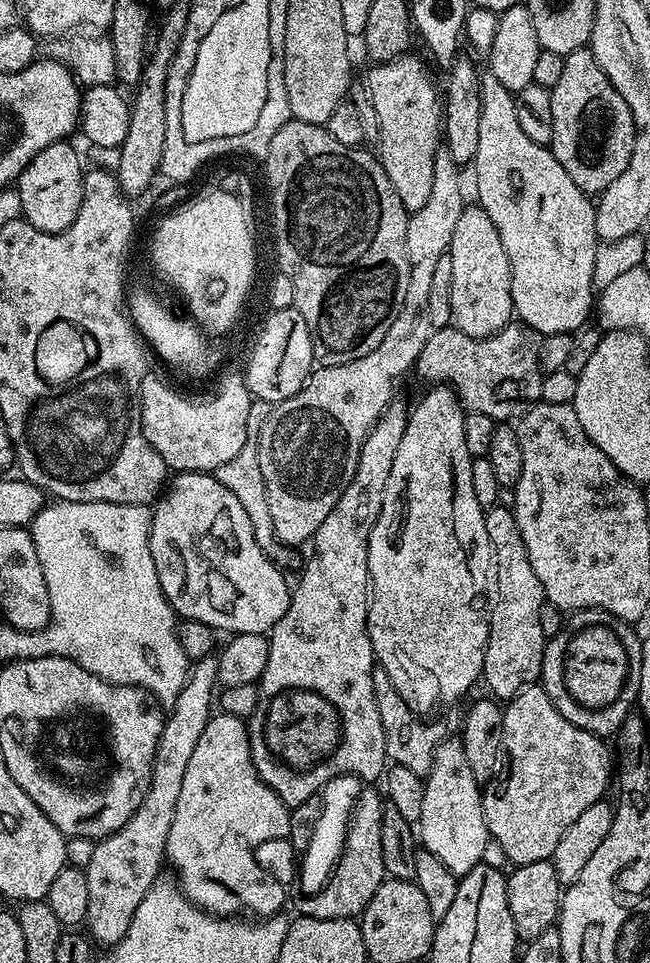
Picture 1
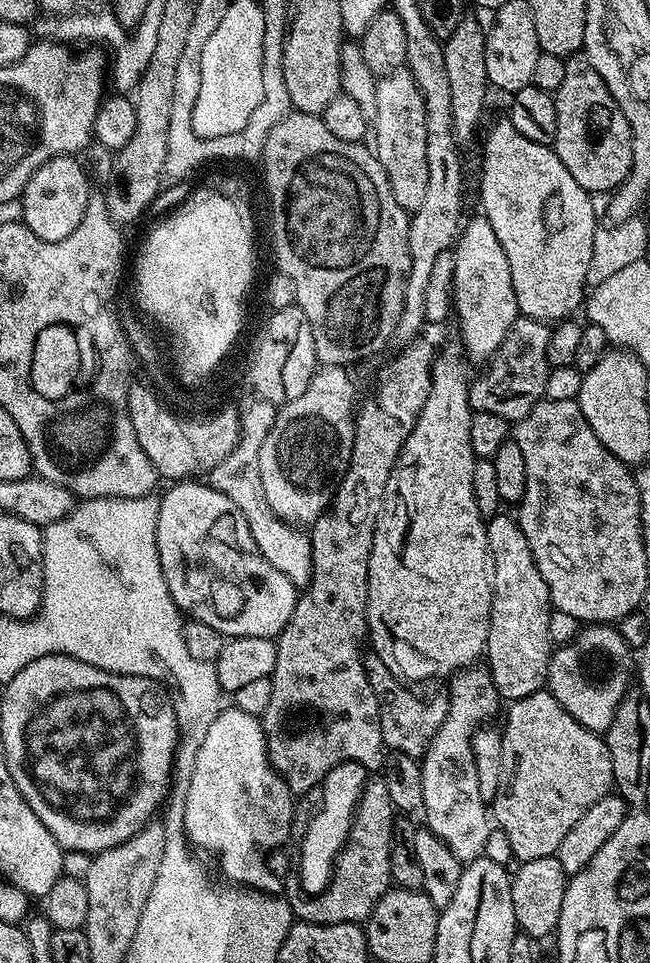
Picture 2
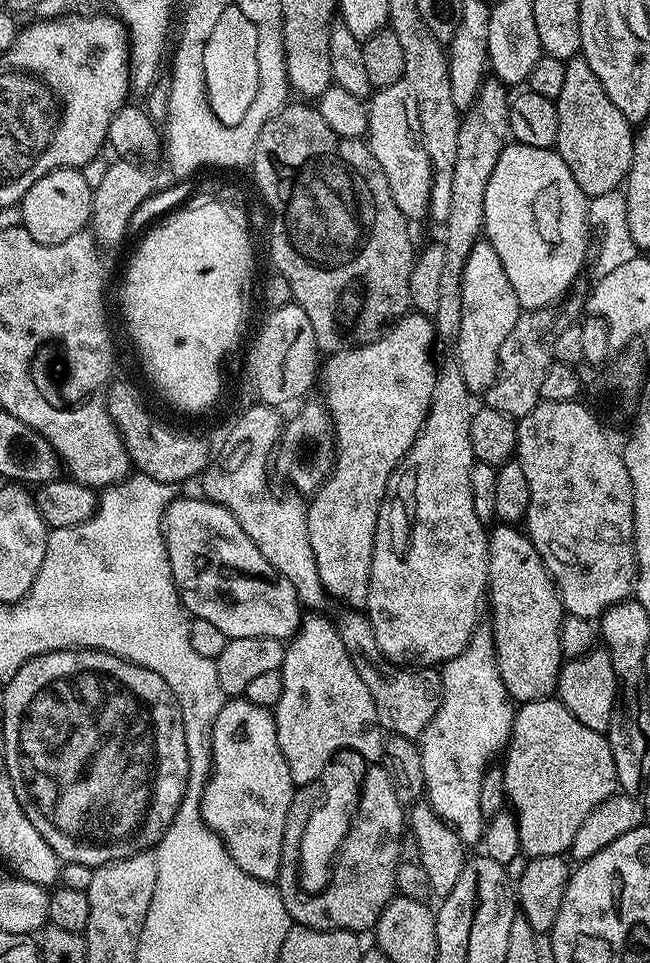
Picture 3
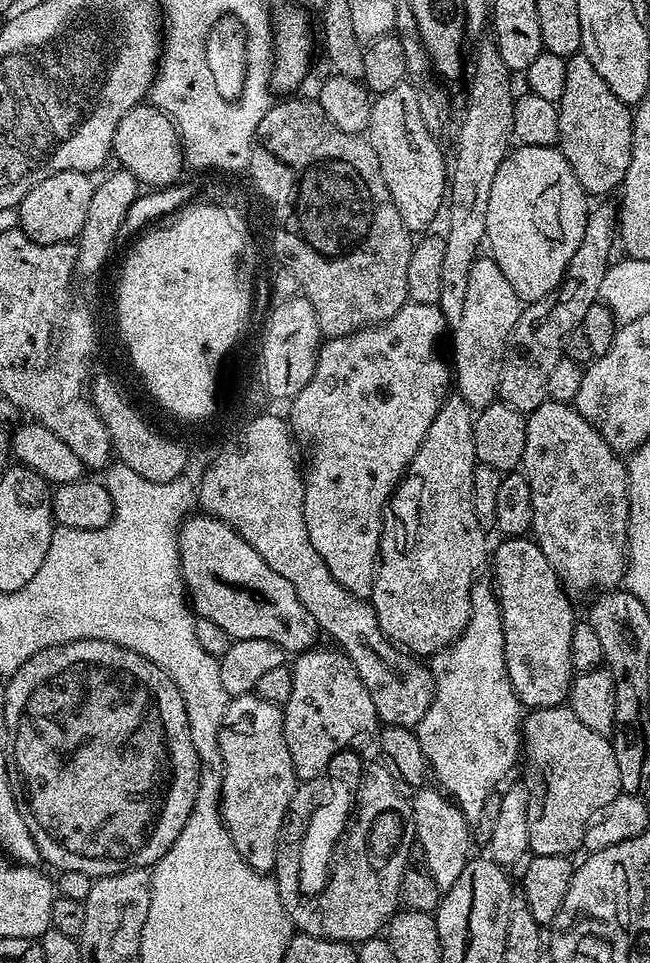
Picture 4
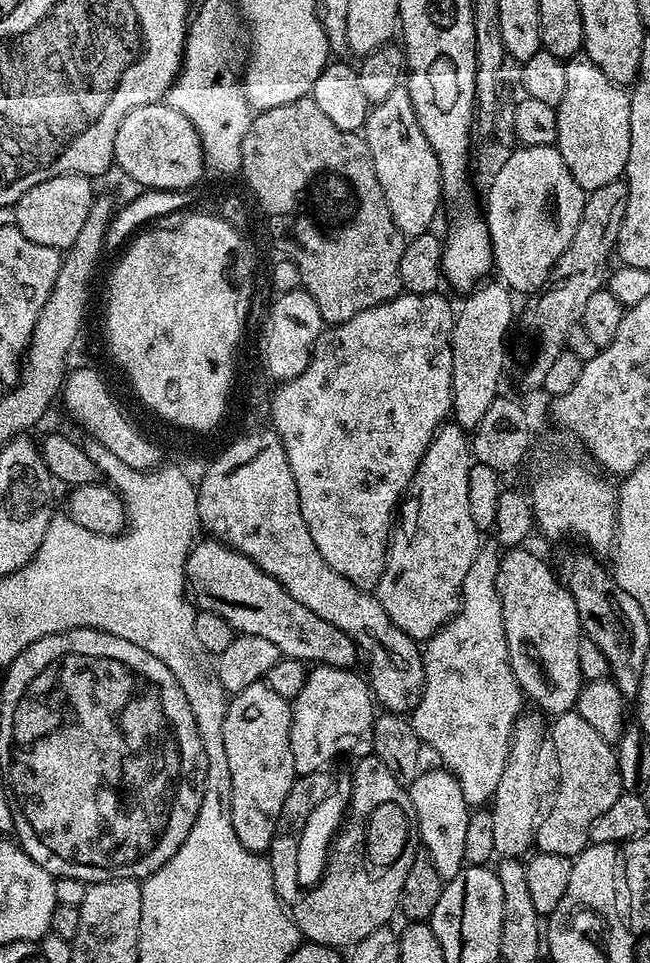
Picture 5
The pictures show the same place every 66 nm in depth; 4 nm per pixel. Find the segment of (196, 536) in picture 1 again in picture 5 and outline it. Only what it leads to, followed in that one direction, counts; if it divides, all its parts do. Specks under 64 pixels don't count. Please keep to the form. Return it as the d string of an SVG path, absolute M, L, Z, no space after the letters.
M215 538L204 539L208 540L201 539L193 543L188 553L186 580L191 591L193 588L194 591L200 592L201 598L208 603L205 605L222 618L226 618L226 622L232 629L237 633L258 634L262 638L267 638L268 641L274 642L274 646L278 646L281 657L307 662L312 666L325 664L335 668L355 669L357 667L358 649L350 638L350 634L342 634L338 626L330 626L326 618L318 618L314 610L306 610L302 602L295 600L278 581L270 578L270 574L262 571L250 558L246 558L240 552L235 552L233 548L228 547L227 544L221 544Z

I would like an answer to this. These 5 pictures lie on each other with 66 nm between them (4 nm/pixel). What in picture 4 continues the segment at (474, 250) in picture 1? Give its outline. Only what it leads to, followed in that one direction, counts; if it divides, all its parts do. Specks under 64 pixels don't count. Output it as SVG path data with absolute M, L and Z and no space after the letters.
M477 258L470 266L470 282L466 282L466 307L462 310L462 319L450 332L450 368L454 373L454 392L473 410L497 403L504 369L504 348L521 311L521 298L514 294L514 286L510 286L506 274L498 270L490 258Z

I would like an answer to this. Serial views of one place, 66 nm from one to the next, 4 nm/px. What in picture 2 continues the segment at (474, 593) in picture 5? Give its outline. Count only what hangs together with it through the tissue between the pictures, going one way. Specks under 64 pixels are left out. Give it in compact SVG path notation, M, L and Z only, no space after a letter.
M473 666L457 672L451 677L448 688L446 718L420 760L423 823L442 838L442 842L450 846L450 854L462 862L483 857L490 831L490 812L482 794L478 794L478 770L474 766L472 739L500 707L502 701L487 667Z

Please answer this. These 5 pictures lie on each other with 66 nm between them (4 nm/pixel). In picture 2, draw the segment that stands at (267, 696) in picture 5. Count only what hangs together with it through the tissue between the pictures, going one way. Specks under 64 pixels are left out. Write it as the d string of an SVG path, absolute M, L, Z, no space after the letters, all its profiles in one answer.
M235 706L221 707L218 718L214 718L210 730L206 730L202 746L198 746L194 770L187 773L186 783L188 789L184 799L183 833L189 845L201 853L209 852L210 855L216 856L225 881L257 892L279 893L280 880L272 873L267 856L268 852L274 851L279 844L286 843L292 832L294 793L270 762L261 717L246 714Z

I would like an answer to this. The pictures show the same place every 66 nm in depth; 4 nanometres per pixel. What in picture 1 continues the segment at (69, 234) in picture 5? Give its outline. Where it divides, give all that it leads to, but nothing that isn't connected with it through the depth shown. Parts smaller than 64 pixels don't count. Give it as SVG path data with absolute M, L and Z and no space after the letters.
M57 142L46 146L22 170L18 181L20 210L23 219L43 232L61 232L78 218L78 210L84 201L85 165L80 165L80 156L68 145Z

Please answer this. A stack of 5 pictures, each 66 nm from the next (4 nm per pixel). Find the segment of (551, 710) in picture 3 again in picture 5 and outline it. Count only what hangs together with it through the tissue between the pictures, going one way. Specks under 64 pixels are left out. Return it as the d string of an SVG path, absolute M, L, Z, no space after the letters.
M575 710L555 717L550 724L550 735L560 767L560 782L536 831L535 847L546 854L575 858L588 847L588 831L594 820L618 802L622 791L622 769L616 761L615 747L608 744L602 734L597 734L587 724L586 718L579 716Z

